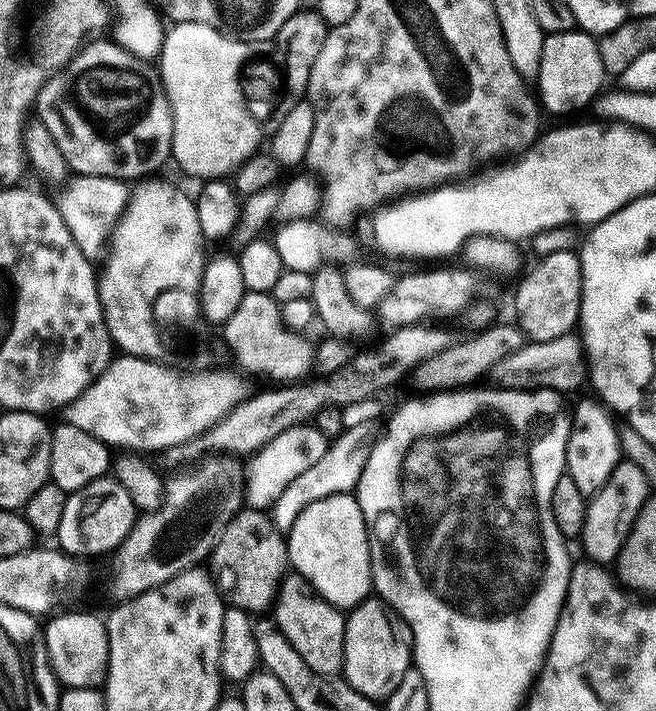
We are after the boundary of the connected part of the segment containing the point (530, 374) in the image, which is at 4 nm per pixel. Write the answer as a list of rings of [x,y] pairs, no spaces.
[[[575,335],[554,338],[554,342],[525,342],[514,354],[506,354],[490,371],[493,385],[500,388],[511,388],[514,392],[572,392],[586,380],[586,361],[582,344]]]

